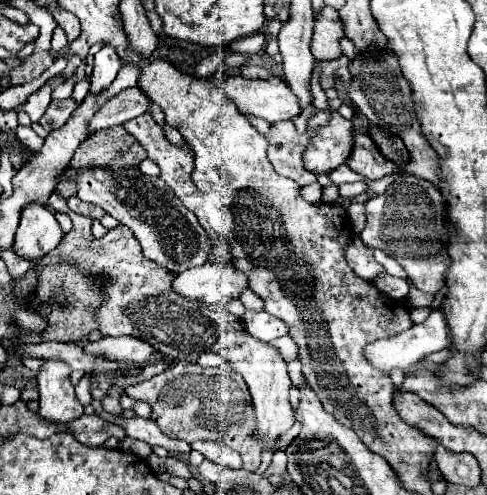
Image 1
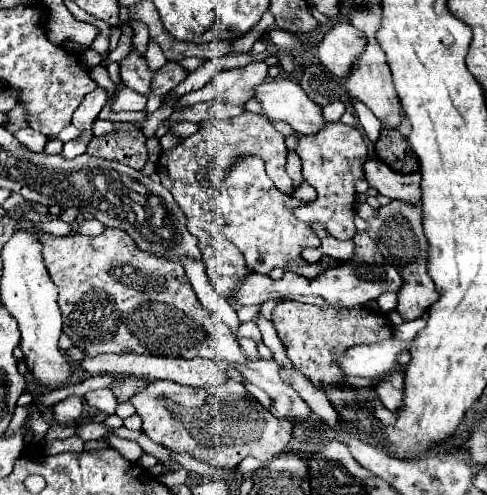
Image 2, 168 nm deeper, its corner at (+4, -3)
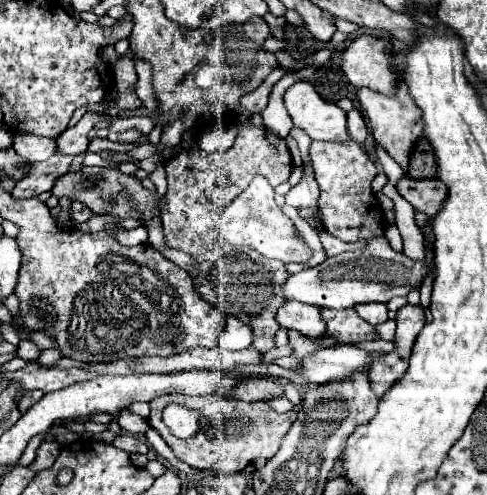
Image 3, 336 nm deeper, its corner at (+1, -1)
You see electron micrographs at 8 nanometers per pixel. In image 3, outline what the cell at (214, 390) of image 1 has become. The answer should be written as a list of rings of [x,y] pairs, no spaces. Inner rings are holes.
[[[164,394],[150,402],[148,424],[154,430],[158,430],[164,442],[174,450],[174,454],[182,462],[198,470],[216,470],[220,474],[236,474],[244,470],[248,464],[252,464],[256,458],[266,458],[266,460],[272,458],[278,452],[296,416],[298,416],[296,410],[278,414],[266,402],[244,402],[236,398],[224,398],[224,396],[182,396],[182,394],[166,396]],[[168,404],[182,404],[186,408],[200,412],[200,420],[198,420],[200,430],[194,438],[180,440],[168,430],[168,426],[162,422],[162,410]]]

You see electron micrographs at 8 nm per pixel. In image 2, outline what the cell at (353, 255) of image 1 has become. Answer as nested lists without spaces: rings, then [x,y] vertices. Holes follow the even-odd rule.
[[[311,222],[309,226],[311,226],[311,228],[315,230],[315,234],[321,238],[321,250],[323,250],[323,254],[327,254],[327,256],[331,256],[331,258],[335,258],[335,260],[349,260],[349,258],[353,256],[353,242],[351,242],[351,240],[341,242],[341,240],[337,240],[337,238],[333,238],[333,236],[323,228],[321,222]]]

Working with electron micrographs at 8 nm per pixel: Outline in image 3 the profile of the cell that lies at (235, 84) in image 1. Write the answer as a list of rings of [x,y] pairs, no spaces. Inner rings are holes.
[[[296,82],[290,86],[282,102],[294,126],[304,130],[312,140],[348,140],[346,114],[336,104],[322,100],[310,82]]]

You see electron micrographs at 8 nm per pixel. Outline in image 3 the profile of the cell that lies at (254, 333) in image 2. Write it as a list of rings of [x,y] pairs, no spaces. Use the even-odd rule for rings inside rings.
[[[226,314],[226,318],[228,318],[228,324],[226,324],[224,334],[218,340],[218,346],[224,350],[242,350],[242,348],[252,346],[252,340],[254,340],[252,328],[244,324],[238,316]]]

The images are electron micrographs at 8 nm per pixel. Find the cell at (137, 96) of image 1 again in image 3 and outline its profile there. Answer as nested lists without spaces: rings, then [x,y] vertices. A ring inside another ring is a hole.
[[[56,152],[46,162],[36,162],[32,174],[14,186],[10,196],[12,198],[34,198],[34,196],[50,190],[54,180],[60,174],[68,172],[72,160],[74,160],[74,156],[64,156],[64,154]]]

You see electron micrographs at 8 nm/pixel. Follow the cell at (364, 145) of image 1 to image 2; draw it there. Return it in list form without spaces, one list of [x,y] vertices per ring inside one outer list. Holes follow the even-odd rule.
[[[373,158],[365,164],[365,172],[369,186],[377,188],[381,196],[387,196],[391,200],[403,200],[407,204],[417,204],[421,200],[419,172],[411,176],[403,176],[387,168],[387,164],[383,164],[381,160],[373,160]]]

